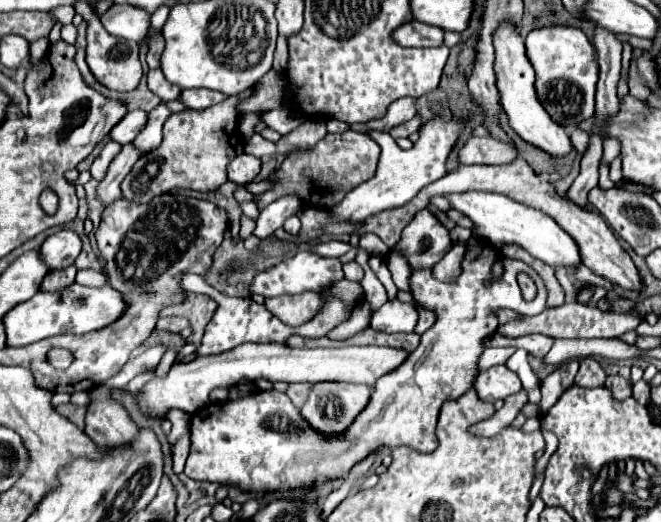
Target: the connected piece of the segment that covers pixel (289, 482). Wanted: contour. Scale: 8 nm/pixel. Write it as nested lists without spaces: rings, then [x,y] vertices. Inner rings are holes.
[[[470,238],[466,244],[466,254],[462,260],[462,274],[454,284],[444,284],[432,278],[430,270],[414,270],[410,284],[412,284],[412,296],[416,298],[418,304],[424,308],[430,308],[436,312],[436,324],[422,334],[420,346],[408,356],[408,360],[394,370],[392,374],[382,376],[376,382],[376,388],[370,396],[370,402],[354,418],[352,426],[346,428],[342,434],[336,436],[326,436],[318,434],[308,422],[302,418],[300,410],[292,404],[292,400],[286,394],[280,394],[276,390],[266,390],[266,392],[256,392],[254,396],[246,396],[234,402],[212,402],[206,408],[202,408],[198,414],[192,416],[190,420],[190,436],[192,436],[192,446],[190,454],[186,460],[184,474],[188,478],[198,481],[218,482],[218,484],[230,484],[236,486],[244,494],[266,494],[266,492],[280,492],[280,490],[308,490],[326,482],[334,482],[340,478],[346,478],[358,462],[362,462],[366,456],[380,448],[394,450],[398,446],[410,446],[418,452],[432,452],[436,444],[436,422],[438,422],[438,412],[446,400],[452,400],[454,396],[466,394],[468,388],[474,386],[474,378],[478,376],[478,360],[484,352],[484,340],[486,336],[494,334],[498,328],[498,320],[494,316],[496,310],[500,308],[510,308],[518,314],[524,316],[534,316],[540,314],[546,308],[546,286],[542,284],[540,276],[524,262],[520,260],[504,260],[504,274],[500,280],[492,278],[492,264],[498,260],[498,250],[490,246],[488,242],[480,242],[476,238]],[[520,272],[526,272],[536,288],[538,294],[534,300],[524,300],[520,286],[516,282],[516,276]],[[484,280],[490,280],[490,288],[484,286]]]

